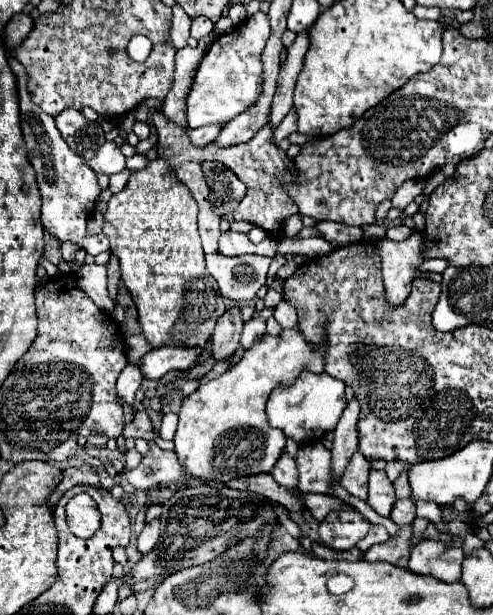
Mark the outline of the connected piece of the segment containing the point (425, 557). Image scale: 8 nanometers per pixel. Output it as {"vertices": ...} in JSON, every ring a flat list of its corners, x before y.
{"vertices":[[452,537,450,543,420,541,412,547,408,569,418,575,430,575,446,583,460,581,460,569,464,561,462,537]]}

